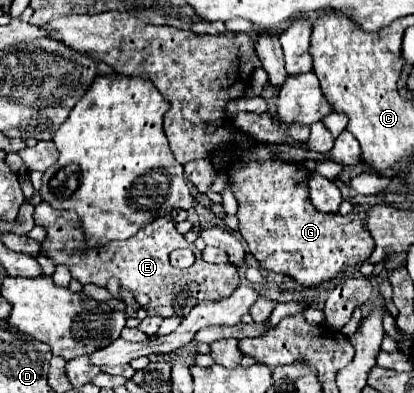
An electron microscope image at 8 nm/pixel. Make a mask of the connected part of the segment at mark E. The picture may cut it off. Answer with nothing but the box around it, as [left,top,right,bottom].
[34,202,238,316]

